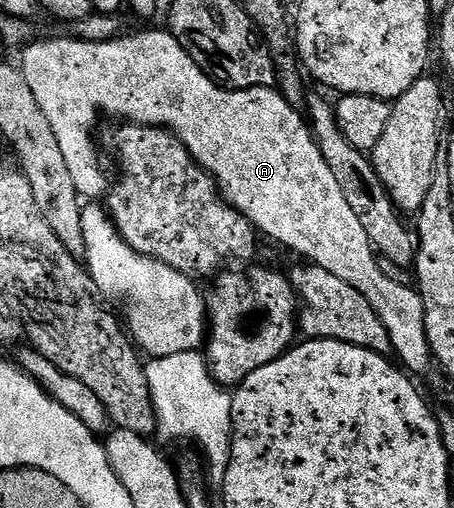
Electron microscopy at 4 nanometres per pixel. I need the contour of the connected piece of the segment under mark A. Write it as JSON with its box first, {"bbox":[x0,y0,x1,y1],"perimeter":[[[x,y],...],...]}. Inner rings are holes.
{"bbox":[21,31,433,374],"perimeter":[[[170,31],[135,32],[132,36],[127,35],[120,34],[114,40],[106,40],[105,42],[85,42],[74,38],[66,38],[67,40],[36,38],[21,52],[21,56],[23,56],[21,67],[25,74],[25,82],[29,82],[29,90],[33,90],[33,98],[37,98],[37,106],[41,106],[41,114],[45,114],[49,126],[53,126],[53,134],[57,134],[57,146],[61,146],[61,154],[69,165],[69,175],[73,177],[73,186],[77,186],[80,197],[95,202],[106,197],[109,191],[107,172],[103,169],[103,160],[99,157],[98,146],[95,145],[95,123],[98,122],[99,115],[102,112],[107,116],[123,116],[119,118],[133,124],[150,124],[153,128],[166,128],[187,147],[191,157],[215,179],[215,184],[219,187],[219,193],[223,195],[223,199],[234,206],[245,218],[249,218],[249,222],[255,227],[256,233],[263,235],[264,232],[269,239],[280,240],[289,251],[304,256],[307,259],[304,261],[313,262],[316,268],[329,270],[329,274],[337,274],[337,278],[349,282],[349,286],[353,286],[353,290],[365,294],[365,302],[369,302],[369,306],[373,306],[373,310],[377,310],[377,316],[381,318],[381,322],[385,322],[385,328],[389,330],[394,355],[399,355],[400,361],[398,360],[398,363],[408,373],[416,374],[415,372],[423,372],[427,367],[432,367],[433,355],[429,338],[425,332],[425,306],[418,287],[395,282],[393,278],[389,278],[381,270],[379,256],[371,246],[369,234],[365,234],[365,229],[361,226],[361,221],[353,214],[349,202],[345,202],[345,194],[341,194],[341,186],[337,186],[337,178],[333,178],[333,170],[329,170],[325,158],[321,158],[321,150],[317,146],[315,135],[312,134],[311,125],[305,119],[304,113],[300,109],[294,108],[274,87],[264,86],[262,88],[236,88],[232,90],[215,83],[210,76],[203,73],[201,66],[197,66],[197,62],[193,62],[193,58],[185,50],[185,46],[181,46],[181,42],[177,42],[177,38],[172,36]]]}

